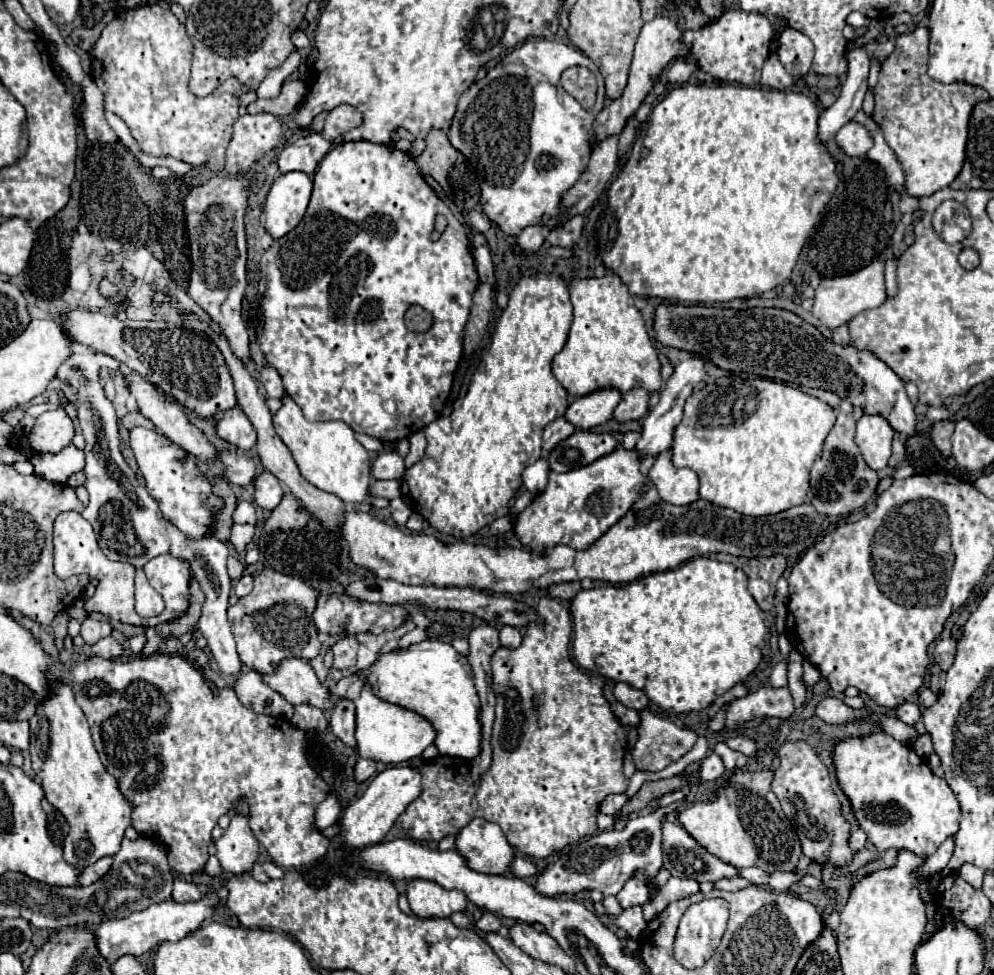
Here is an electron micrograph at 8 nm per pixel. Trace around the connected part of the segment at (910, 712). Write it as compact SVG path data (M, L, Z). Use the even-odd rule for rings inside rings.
M902 702L898 708L896 708L896 716L906 722L906 724L916 724L922 716L922 710L916 702Z

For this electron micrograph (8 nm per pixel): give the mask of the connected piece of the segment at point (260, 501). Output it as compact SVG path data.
M264 470L262 474L256 476L254 486L256 486L256 492L254 492L256 504L264 512L272 512L278 506L278 502L282 500L282 494L284 494L282 482L274 474L270 474L268 470Z

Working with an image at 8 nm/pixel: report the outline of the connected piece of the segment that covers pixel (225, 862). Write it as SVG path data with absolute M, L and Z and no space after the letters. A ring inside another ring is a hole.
M242 814L232 816L230 826L214 844L220 866L232 874L250 872L252 864L258 858L258 840L252 834L248 816Z

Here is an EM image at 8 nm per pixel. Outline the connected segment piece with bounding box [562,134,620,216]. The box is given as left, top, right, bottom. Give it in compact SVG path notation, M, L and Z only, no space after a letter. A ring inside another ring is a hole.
M620 134L606 136L592 152L586 174L578 180L574 188L570 188L562 198L564 214L576 216L592 208L592 204L600 198L600 194L608 188L616 174L618 162L618 138Z

